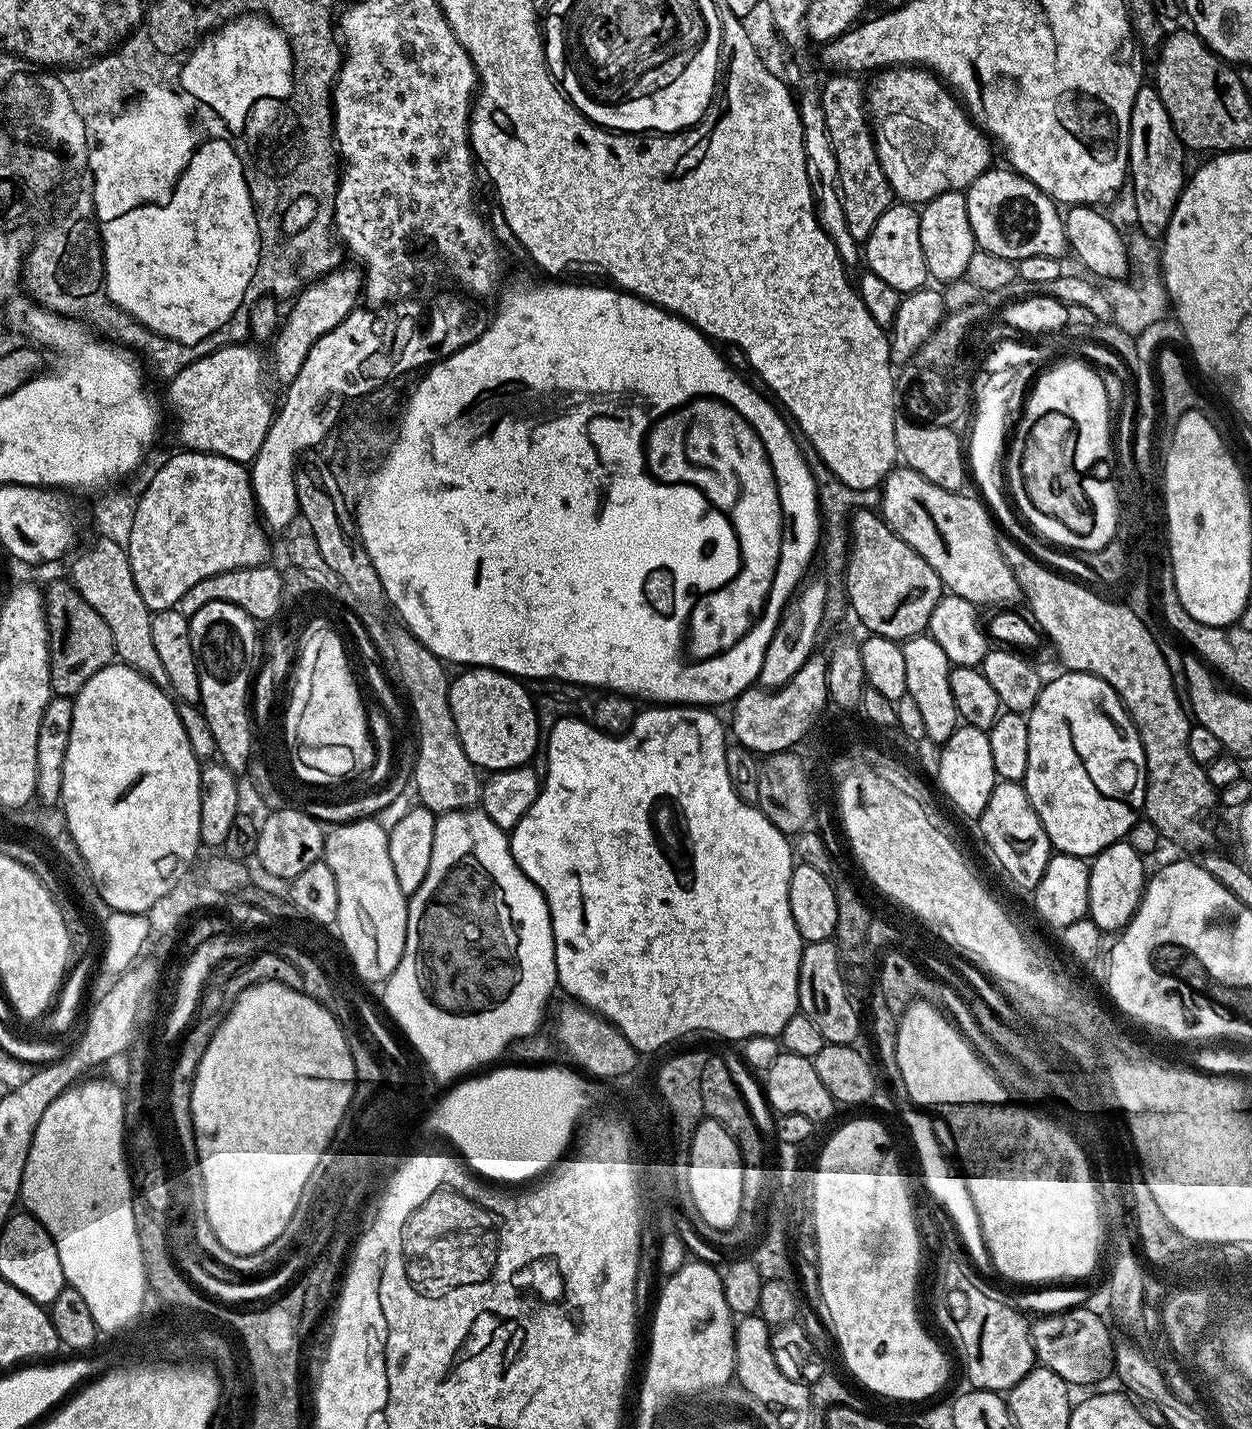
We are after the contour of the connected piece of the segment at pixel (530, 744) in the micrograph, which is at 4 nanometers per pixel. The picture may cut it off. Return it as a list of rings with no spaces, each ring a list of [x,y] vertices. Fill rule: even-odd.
[[[479,666],[469,667],[467,670],[461,671],[464,672],[460,677],[453,679],[448,686],[448,697],[450,698],[450,710],[454,714],[454,726],[458,730],[458,738],[462,742],[462,746],[466,750],[466,754],[472,760],[472,763],[476,765],[477,769],[485,770],[489,773],[494,772],[505,772],[508,768],[519,768],[521,766],[527,765],[528,760],[536,752],[536,747],[541,747],[542,744],[542,733],[540,731],[540,719],[537,716],[537,705],[534,703],[534,696],[527,692],[523,688],[525,685],[521,683],[519,679],[515,676],[509,676],[507,672],[497,672],[495,668],[482,668]]]

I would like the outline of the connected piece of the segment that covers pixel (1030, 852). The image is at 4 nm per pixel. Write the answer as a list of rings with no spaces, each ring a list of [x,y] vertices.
[[[997,783],[990,794],[990,802],[986,802],[986,810],[978,818],[978,824],[993,858],[1004,867],[1005,874],[1018,887],[1034,890],[1046,870],[1048,860],[1054,854],[1054,849],[1034,806],[1030,806],[1030,798],[1023,783]]]

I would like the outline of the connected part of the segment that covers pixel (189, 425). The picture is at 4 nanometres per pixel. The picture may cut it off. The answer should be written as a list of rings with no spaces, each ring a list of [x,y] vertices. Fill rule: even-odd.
[[[248,342],[228,344],[190,362],[167,381],[168,408],[176,419],[176,436],[185,449],[218,454],[245,466],[251,465],[258,450],[262,450],[262,442],[266,442],[268,428],[272,425],[274,404],[272,408],[271,398],[264,393],[264,360],[259,350],[251,346],[256,347]]]

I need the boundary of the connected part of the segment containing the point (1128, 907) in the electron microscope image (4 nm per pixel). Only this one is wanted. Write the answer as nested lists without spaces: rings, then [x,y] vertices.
[[[1117,842],[1103,848],[1091,861],[1090,898],[1088,899],[1088,916],[1105,933],[1115,933],[1123,929],[1132,920],[1140,898],[1144,895],[1146,872],[1144,876],[1145,857],[1135,852],[1127,842]]]

